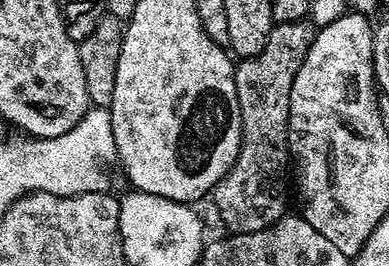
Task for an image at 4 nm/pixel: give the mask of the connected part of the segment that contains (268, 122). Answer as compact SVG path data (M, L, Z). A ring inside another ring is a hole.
M312 21L279 23L274 25L263 52L254 58L242 58L233 71L235 92L239 96L241 113L241 147L232 168L217 181L211 191L211 199L217 205L217 214L226 226L226 231L234 234L259 232L286 217L285 205L289 202L289 178L291 182L291 151L289 148L289 113L291 112L291 84L313 43L315 27Z

